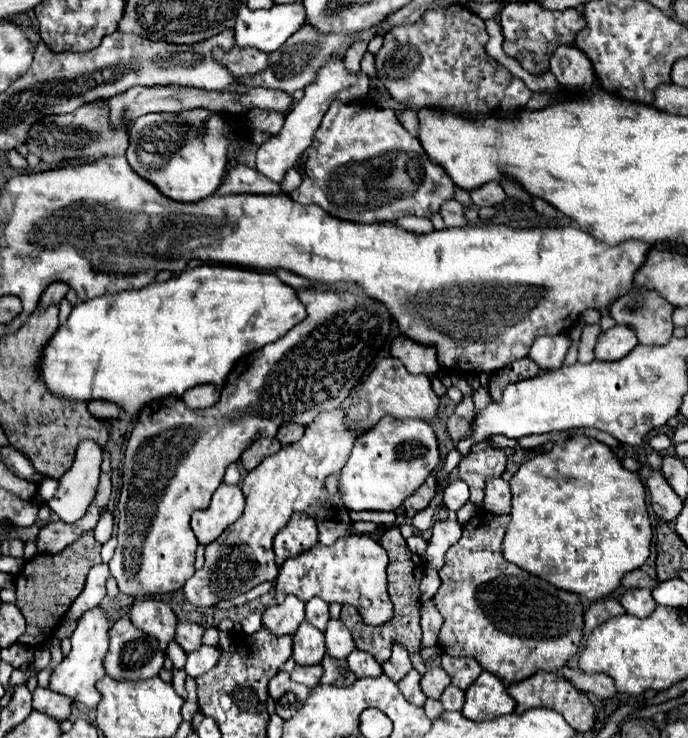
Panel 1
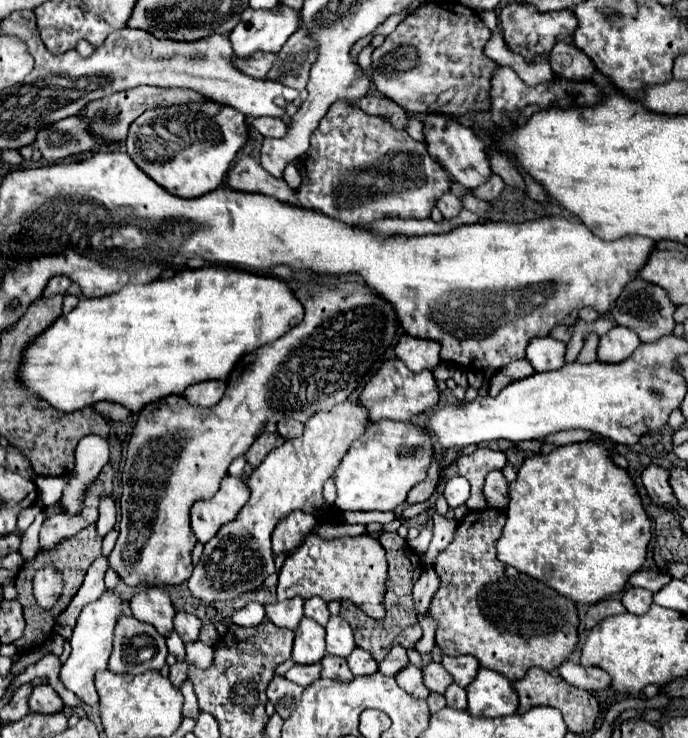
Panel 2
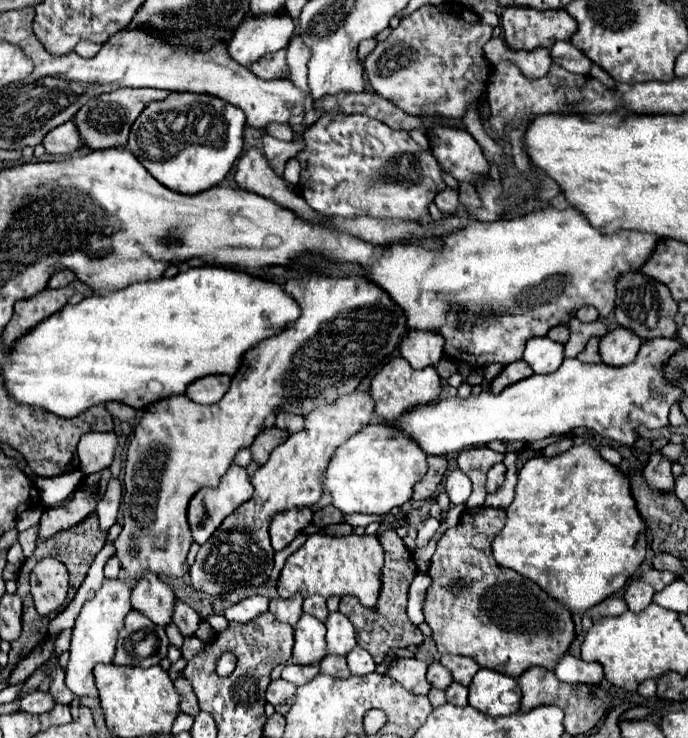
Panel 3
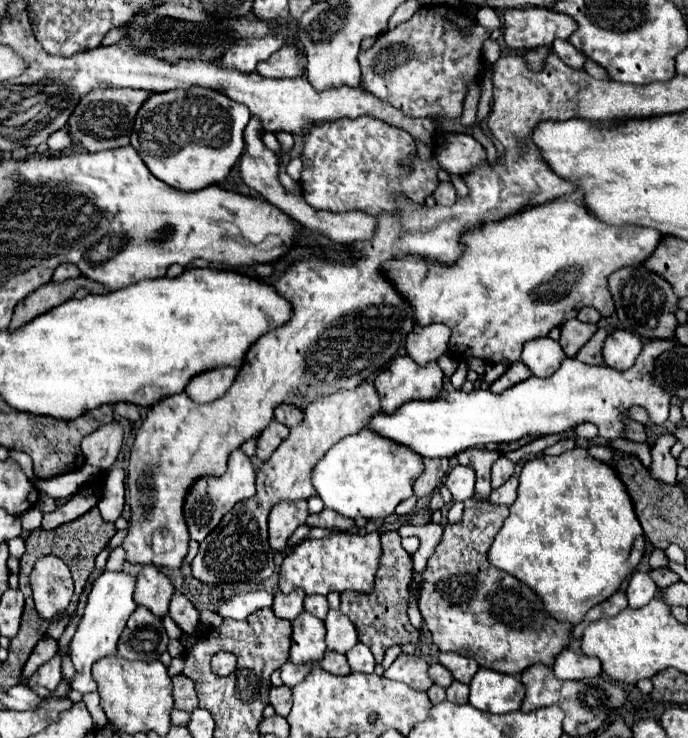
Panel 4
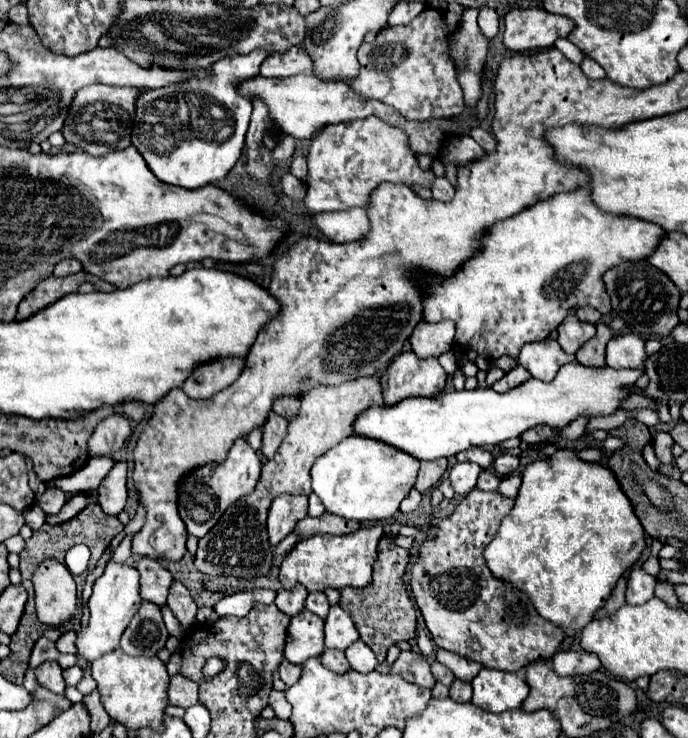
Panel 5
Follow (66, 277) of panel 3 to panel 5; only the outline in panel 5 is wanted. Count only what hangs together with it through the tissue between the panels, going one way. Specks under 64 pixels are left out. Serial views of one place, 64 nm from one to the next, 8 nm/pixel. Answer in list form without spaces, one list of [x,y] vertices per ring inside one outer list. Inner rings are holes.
[[[68,258],[68,260],[60,260],[60,262],[56,264],[54,276],[70,276],[70,274],[76,274],[76,272],[80,272],[80,270],[82,270],[82,264],[80,264],[78,260]]]

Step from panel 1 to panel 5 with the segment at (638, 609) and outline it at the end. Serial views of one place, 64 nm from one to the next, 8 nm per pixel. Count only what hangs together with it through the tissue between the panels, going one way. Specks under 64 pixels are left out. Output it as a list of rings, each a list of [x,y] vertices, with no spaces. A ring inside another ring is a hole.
[[[634,568],[628,576],[628,588],[626,588],[626,602],[628,604],[644,604],[654,596],[656,578],[644,572],[642,568]]]

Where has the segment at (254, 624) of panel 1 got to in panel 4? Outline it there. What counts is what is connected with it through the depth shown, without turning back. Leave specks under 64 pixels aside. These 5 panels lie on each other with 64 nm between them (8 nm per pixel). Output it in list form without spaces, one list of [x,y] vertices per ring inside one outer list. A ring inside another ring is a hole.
[[[246,592],[230,598],[218,608],[218,614],[222,618],[232,618],[232,620],[246,620],[250,614],[254,614],[260,608],[270,608],[272,606],[272,596],[268,592]]]

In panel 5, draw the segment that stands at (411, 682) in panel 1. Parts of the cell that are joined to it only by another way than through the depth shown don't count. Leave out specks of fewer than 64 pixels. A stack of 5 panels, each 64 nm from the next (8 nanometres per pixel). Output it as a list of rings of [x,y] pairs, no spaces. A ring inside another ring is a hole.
[[[400,652],[398,660],[390,666],[390,674],[402,676],[420,688],[432,688],[436,684],[434,676],[430,674],[430,664],[420,652]]]

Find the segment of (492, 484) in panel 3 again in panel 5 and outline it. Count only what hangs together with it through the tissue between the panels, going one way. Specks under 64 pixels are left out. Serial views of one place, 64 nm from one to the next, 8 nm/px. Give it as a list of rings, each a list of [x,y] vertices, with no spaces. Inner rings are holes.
[[[502,454],[502,456],[498,456],[496,458],[496,462],[494,462],[494,472],[496,472],[496,476],[502,480],[504,476],[508,476],[510,472],[514,472],[518,468],[518,458],[516,456],[512,456],[512,454]]]

